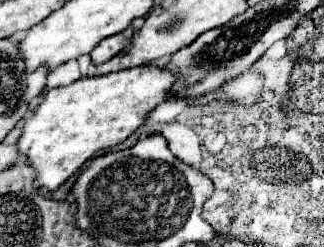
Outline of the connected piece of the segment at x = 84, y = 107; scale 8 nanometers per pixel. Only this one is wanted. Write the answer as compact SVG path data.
M143 64L105 76L79 78L69 86L49 90L33 116L23 120L23 134L17 140L19 154L35 170L35 188L57 190L97 152L123 142L143 124L149 110L171 98L173 82L171 72Z

